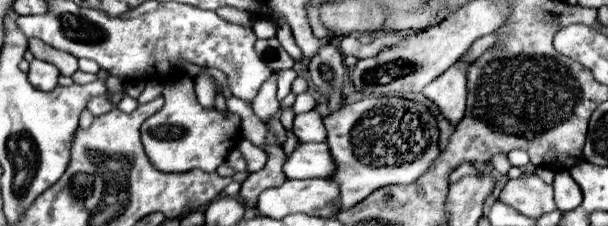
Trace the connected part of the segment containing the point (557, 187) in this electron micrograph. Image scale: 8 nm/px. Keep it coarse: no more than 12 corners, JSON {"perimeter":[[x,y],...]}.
{"perimeter":[[566,170],[556,172],[554,200],[560,210],[574,210],[582,192]]}

